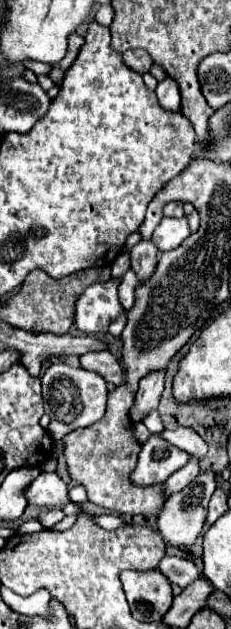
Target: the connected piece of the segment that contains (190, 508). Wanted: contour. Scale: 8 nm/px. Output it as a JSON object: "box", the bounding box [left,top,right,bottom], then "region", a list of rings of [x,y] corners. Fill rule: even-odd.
{"box":[157,472,215,548],"region":[[[201,472],[191,484],[187,484],[179,494],[173,494],[165,508],[161,510],[161,514],[157,516],[157,528],[161,532],[161,536],[175,548],[183,548],[183,546],[193,546],[195,540],[199,538],[199,534],[203,532],[205,526],[205,518],[207,518],[207,502],[211,498],[211,494],[215,492],[215,474],[213,472]]]}

